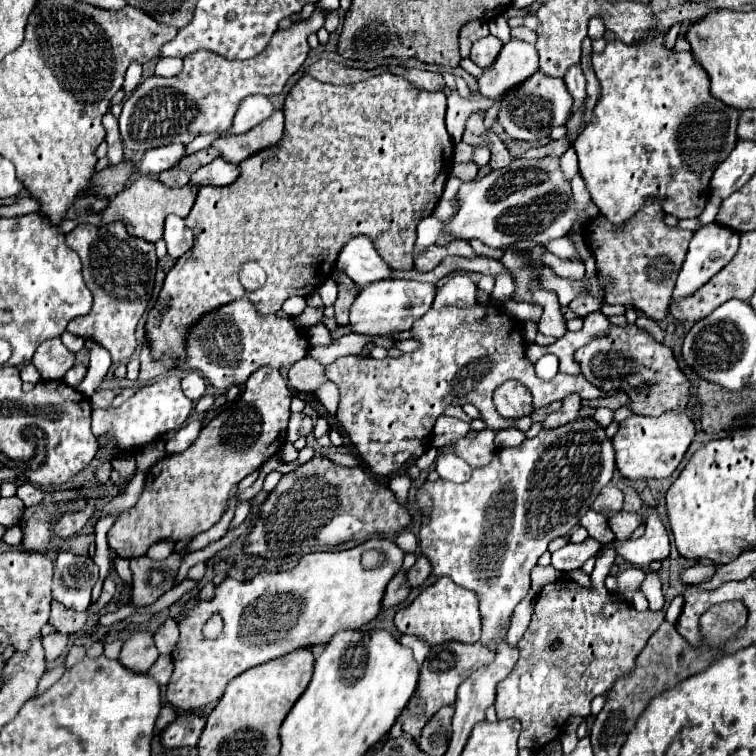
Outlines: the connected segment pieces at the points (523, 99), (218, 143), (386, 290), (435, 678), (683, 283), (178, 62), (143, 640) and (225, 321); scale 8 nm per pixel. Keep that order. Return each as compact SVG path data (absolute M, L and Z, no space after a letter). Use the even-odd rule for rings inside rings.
M538 71L536 75L532 75L532 79L528 79L528 83L520 85L516 91L510 91L498 105L500 105L498 121L502 123L504 131L514 139L534 141L540 139L540 135L552 125L566 123L572 107L572 97L562 79L548 79Z
M276 109L268 119L264 119L264 123L252 127L252 131L246 131L244 135L230 135L216 139L212 147L216 147L220 155L230 163L242 163L244 159L256 155L266 147L278 145L282 131L284 131L284 115L280 109Z
M388 279L376 281L364 289L360 289L358 297L350 309L350 327L358 335L396 335L402 331L410 331L414 321L420 319L434 301L436 287L432 283L418 283L406 279Z
M456 641L434 645L420 667L420 683L418 683L420 697L426 703L426 715L432 717L434 713L438 713L440 707L452 705L456 701L458 685L464 679L468 679L478 667L484 667L488 663L492 663L492 651L488 651L488 647L484 647L480 641L472 645L456 643Z
M710 223L710 227L702 227L698 231L694 231L694 237L690 241L686 261L680 269L672 299L682 299L686 295L692 295L696 289L700 289L704 283L708 283L724 265L728 265L732 261L732 255L736 255L736 251L738 251L738 233L730 231L728 227Z
M160 57L156 63L156 75L160 77L174 77L182 69L182 59L168 59Z
M150 631L134 633L120 651L120 663L134 673L146 673L156 663L156 659L158 649L154 647Z
M236 301L230 305L220 307L214 313L208 313L196 327L192 327L188 339L186 339L186 359L178 361L174 357L162 357L158 361L150 355L150 345L142 345L140 353L140 375L136 379L136 385L148 385L150 379L156 379L172 369L198 369L202 371L208 381L220 389L226 391L232 385L244 385L246 379L258 371L260 367L272 367L276 371L284 371L290 365L288 371L288 385L298 391L314 391L328 379L324 379L324 365L314 361L308 355L310 343L306 335L298 333L298 329L292 327L292 321L288 317L268 315L260 317L256 315L256 309L246 301ZM304 357L304 359L302 359ZM300 361L300 363L296 363Z

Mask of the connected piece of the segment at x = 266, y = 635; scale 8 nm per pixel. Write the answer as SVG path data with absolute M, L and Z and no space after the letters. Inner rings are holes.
M370 539L348 551L308 553L290 571L262 573L244 583L226 577L216 585L210 601L188 603L192 609L180 623L180 639L176 651L172 651L174 673L168 683L166 699L180 711L202 709L216 703L224 695L228 681L236 675L296 649L326 645L340 629L364 627L378 615L384 587L396 575L402 561L404 553L396 543L388 539ZM368 549L386 555L384 563L372 571L366 571L360 563L362 553ZM212 615L222 617L224 629L214 641L208 641L202 635L202 627Z

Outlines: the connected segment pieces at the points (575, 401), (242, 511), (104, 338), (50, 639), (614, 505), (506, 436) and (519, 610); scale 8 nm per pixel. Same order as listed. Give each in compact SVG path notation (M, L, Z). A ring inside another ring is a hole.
M568 395L568 399L564 399L562 403L562 409L548 415L548 419L542 423L542 429L556 429L566 423L572 423L578 417L578 411L580 411L580 397Z
M244 501L238 509L236 509L236 515L234 515L234 519L232 519L232 523L230 523L230 527L228 527L228 533L232 531L232 529L236 529L246 517L248 517L248 513L250 513L250 503L248 501Z
M78 225L66 235L68 247L76 249L84 265L84 281L94 295L92 311L84 319L72 319L68 331L92 339L108 349L112 363L120 363L132 357L136 351L136 325L144 315L148 301L152 297L154 273L156 273L156 253L154 243L132 235L106 235L108 227Z
M50 633L50 635L44 635L42 637L42 647L46 651L46 661L52 663L54 659L58 659L64 651L68 643L68 635L60 635L60 633Z
M608 485L606 489L600 491L600 495L596 497L596 501L592 503L590 509L598 511L598 513L602 513L602 515L606 515L606 517L618 513L618 511L622 509L622 491L616 489L614 485Z
M500 429L496 433L494 443L496 443L496 449L500 451L500 449L508 449L508 447L518 447L524 439L526 439L526 435L518 429Z
M530 591L528 597L524 597L518 607L514 609L514 615L512 615L512 621L510 621L510 629L508 629L508 643L516 645L518 639L524 635L528 623L530 623L530 617L532 617L532 607L534 607L534 599L536 599L536 593Z

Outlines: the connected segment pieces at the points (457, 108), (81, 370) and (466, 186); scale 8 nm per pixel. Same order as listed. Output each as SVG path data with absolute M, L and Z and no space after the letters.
M456 91L450 93L450 97L448 97L448 111L446 111L446 129L448 129L450 137L452 137L452 141L460 143L466 119L476 109L486 111L490 105L492 105L492 101L484 99L482 95L472 95L470 99L462 99Z
M76 363L76 365L72 365L72 369L64 375L64 383L68 383L70 387L78 387L80 385L80 381L84 379L84 375L86 375L86 365L82 365L82 363Z
M558 157L544 159L516 159L502 171L492 171L480 181L462 183L458 195L460 211L450 223L436 217L426 217L418 223L418 249L428 249L440 233L450 233L460 239L480 239L490 247L508 247L518 241L536 241L546 245L552 239L570 233L574 223L590 223L600 215L594 203L584 211L576 211L570 181L560 169Z

